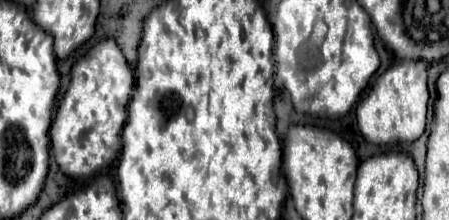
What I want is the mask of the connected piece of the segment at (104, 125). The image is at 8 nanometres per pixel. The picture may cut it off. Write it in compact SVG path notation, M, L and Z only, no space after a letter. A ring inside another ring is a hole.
M113 39L99 41L81 61L73 65L71 83L59 101L49 129L53 155L65 175L73 179L87 179L117 159L133 85L133 69Z

